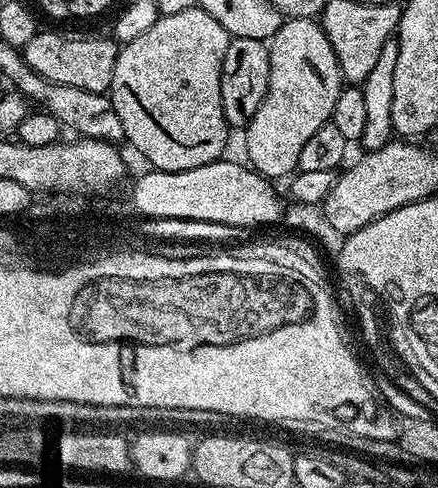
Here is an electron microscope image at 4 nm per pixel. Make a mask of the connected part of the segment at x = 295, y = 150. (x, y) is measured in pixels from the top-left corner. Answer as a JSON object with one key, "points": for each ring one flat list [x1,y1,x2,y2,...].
{"points":[[312,17,282,20,279,31,268,42,269,86,267,95,244,130,248,164,262,177,288,178,297,169,303,146,319,127,330,124,335,99,343,88,341,68,335,51]]}

